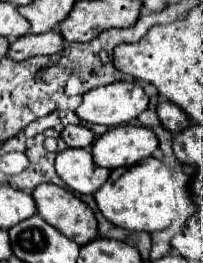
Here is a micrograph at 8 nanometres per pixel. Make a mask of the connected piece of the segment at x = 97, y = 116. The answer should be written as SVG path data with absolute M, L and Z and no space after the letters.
M113 82L113 84L99 86L99 88L93 88L87 94L83 94L83 102L75 110L75 114L83 122L103 124L103 126L119 126L119 124L125 124L125 122L137 118L147 108L147 104L149 104L149 98L139 84L135 84L135 82Z

